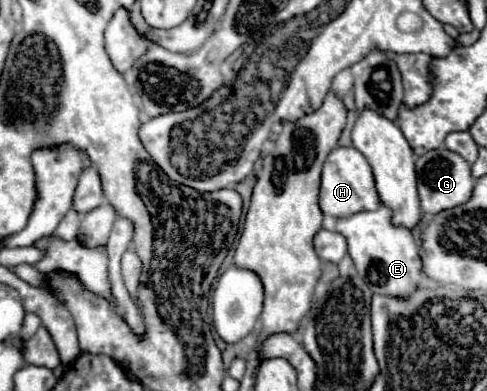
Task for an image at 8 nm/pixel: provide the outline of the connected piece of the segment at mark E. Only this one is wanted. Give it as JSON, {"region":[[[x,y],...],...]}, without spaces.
{"region":[[[379,206],[373,212],[359,212],[347,218],[335,220],[335,230],[343,234],[349,242],[349,256],[353,258],[359,276],[371,292],[385,296],[409,296],[421,282],[421,258],[415,236],[405,226],[395,226],[391,222],[391,208]]]}

